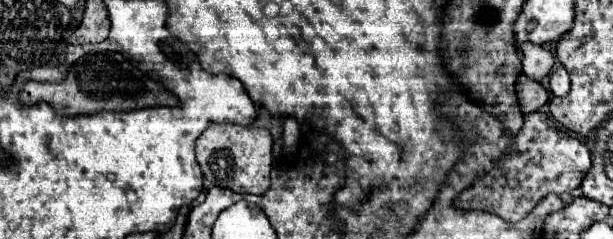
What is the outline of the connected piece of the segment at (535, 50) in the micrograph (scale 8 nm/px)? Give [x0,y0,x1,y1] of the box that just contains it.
[518,42,554,80]

